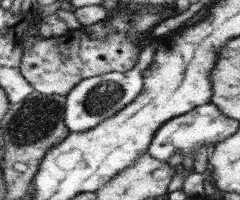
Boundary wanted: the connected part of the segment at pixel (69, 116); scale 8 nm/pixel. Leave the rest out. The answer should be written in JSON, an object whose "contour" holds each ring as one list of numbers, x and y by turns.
{"contour":[[152,43,147,44,138,54,133,67,126,72,109,72,92,78,85,78,79,84,73,86,71,91,65,96,65,105,63,110,64,122,69,132,84,132,91,130,101,120,116,114,123,106,130,104,142,88,141,72,151,63,153,59]]}

